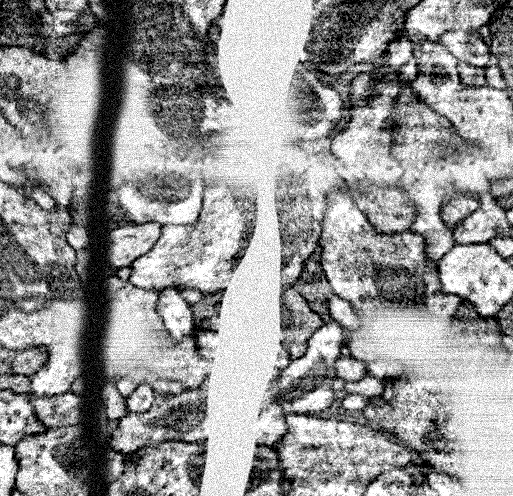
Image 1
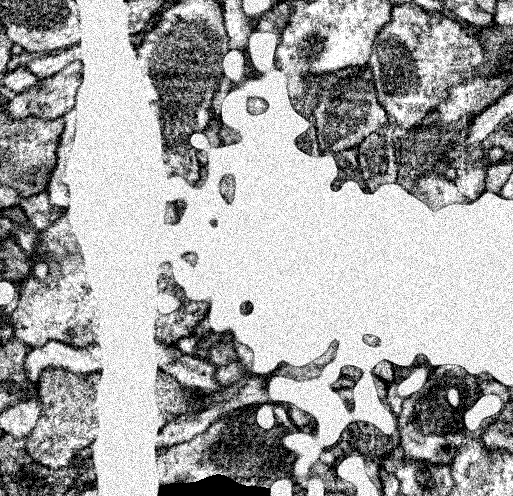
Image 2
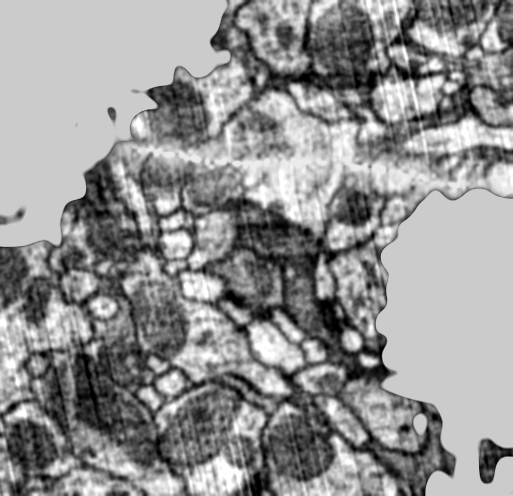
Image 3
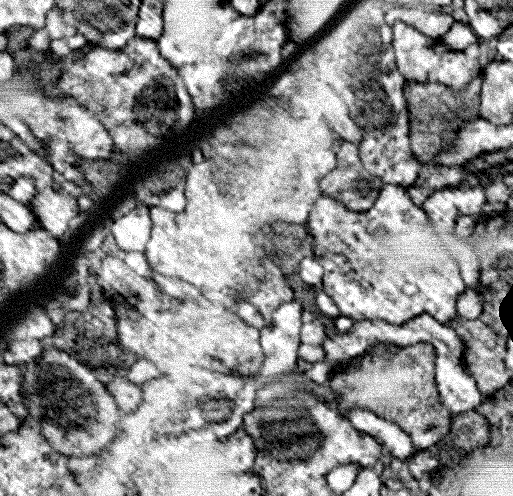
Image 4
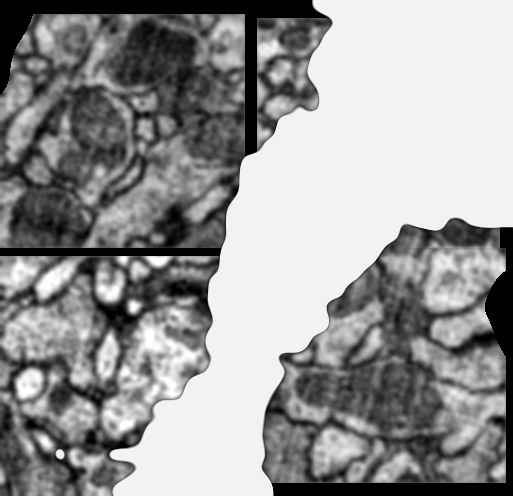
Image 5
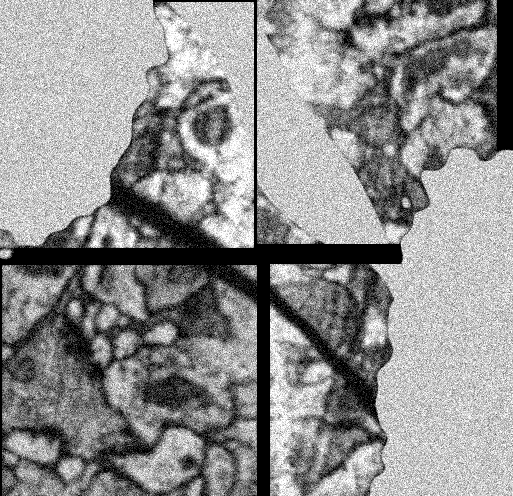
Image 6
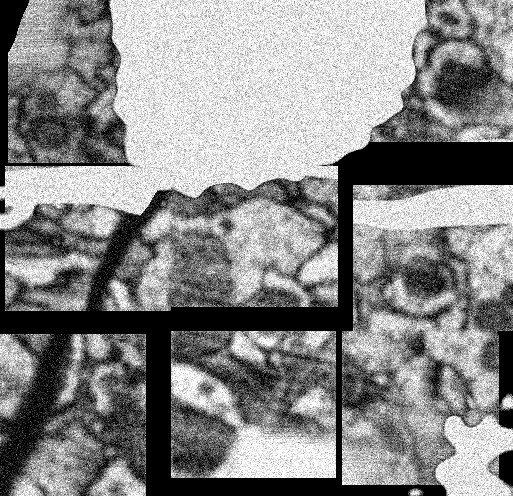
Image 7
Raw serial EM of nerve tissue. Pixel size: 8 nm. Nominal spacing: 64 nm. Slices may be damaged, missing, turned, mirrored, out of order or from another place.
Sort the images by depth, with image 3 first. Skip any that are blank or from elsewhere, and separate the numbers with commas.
3, 5, 2, 4, 7, 6, 1

